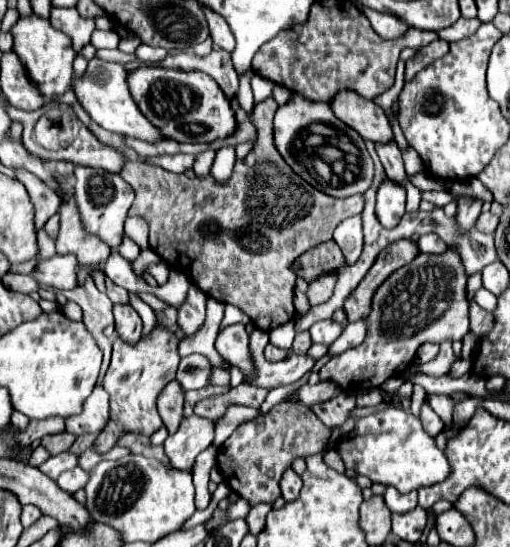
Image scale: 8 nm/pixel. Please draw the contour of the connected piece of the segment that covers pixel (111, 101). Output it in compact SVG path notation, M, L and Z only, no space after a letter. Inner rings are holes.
M92 59L84 71L82 77L74 77L72 79L72 91L78 99L78 103L84 107L84 111L104 129L114 131L114 133L122 133L126 137L136 137L136 139L144 139L144 141L160 141L160 133L156 131L156 127L152 127L152 123L148 123L148 119L144 119L144 115L140 113L140 109L136 107L128 85L126 85L126 69L118 63L112 61L102 61L102 59Z

